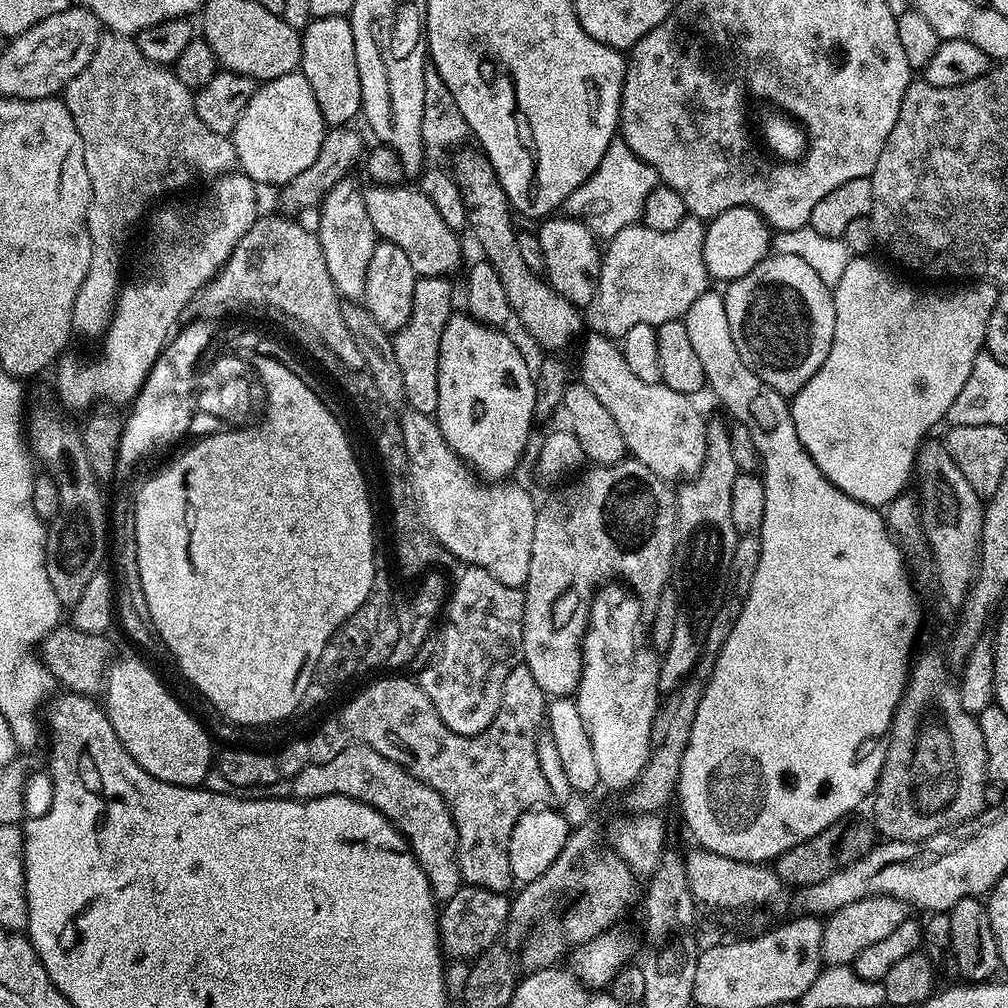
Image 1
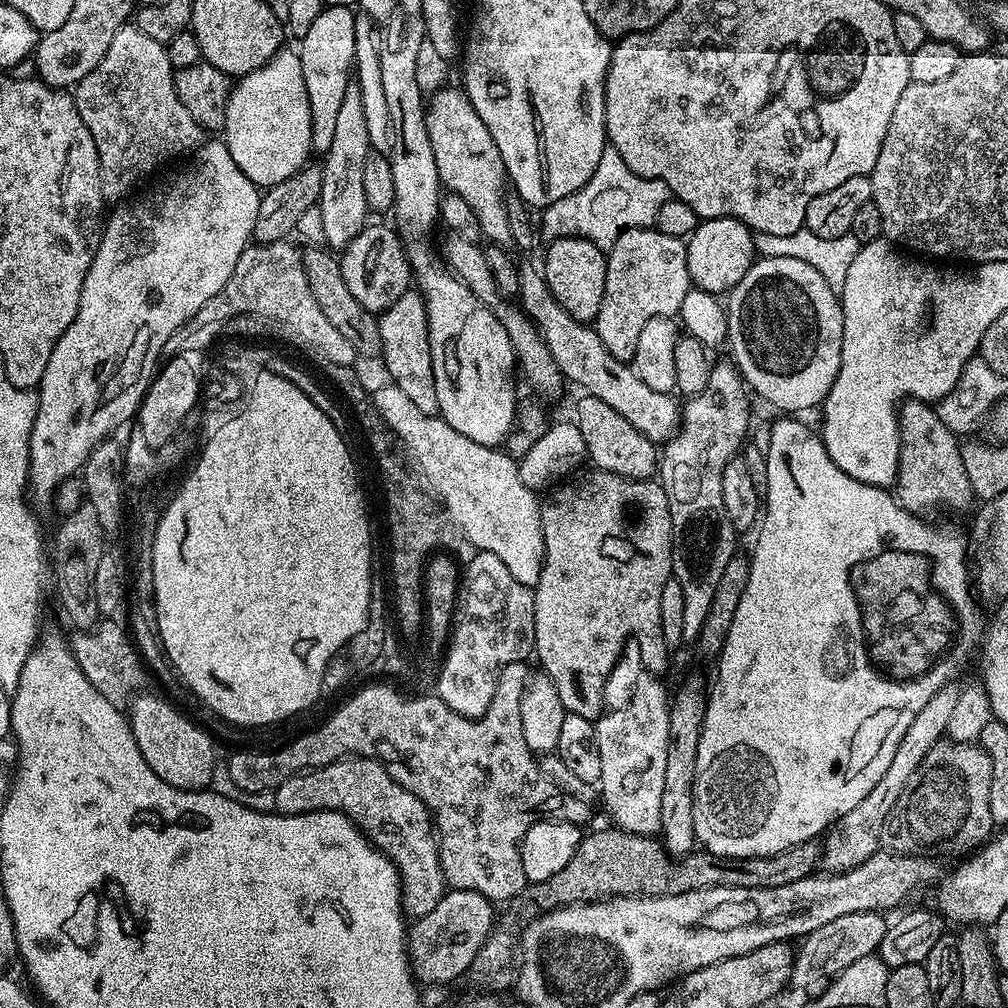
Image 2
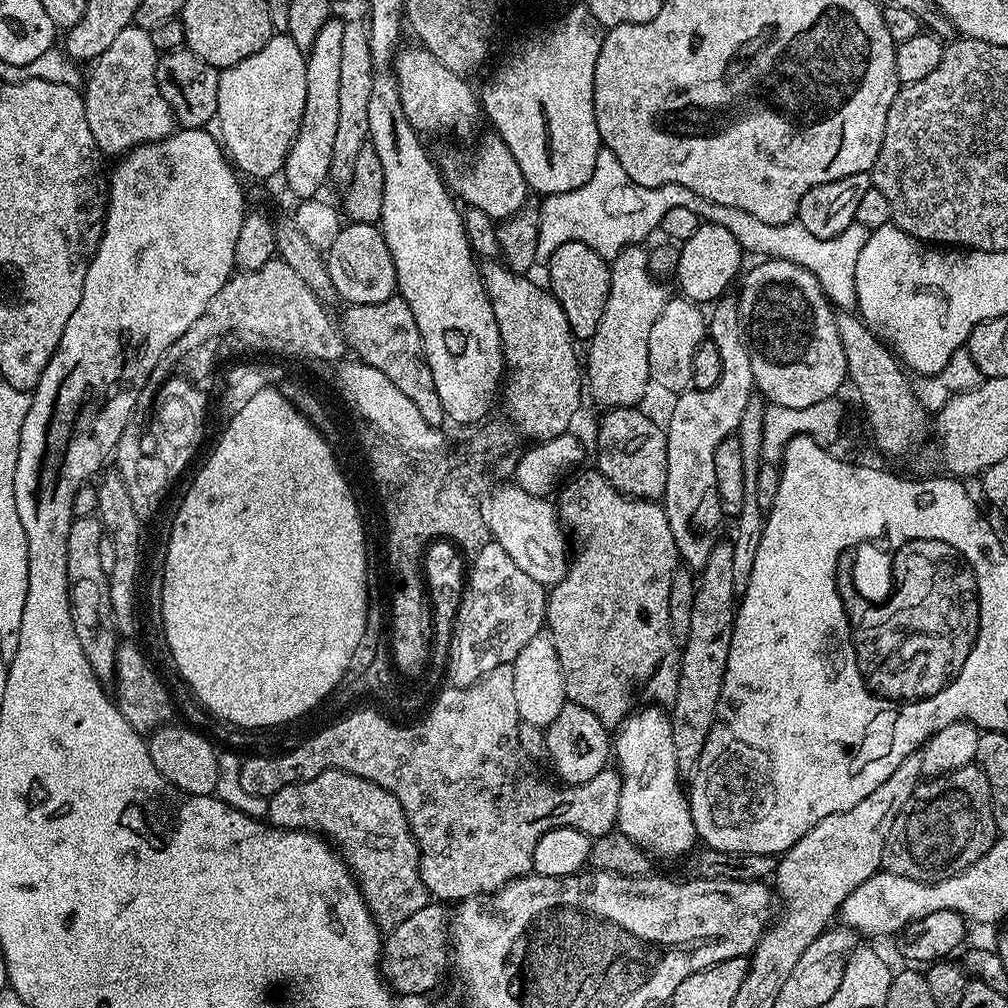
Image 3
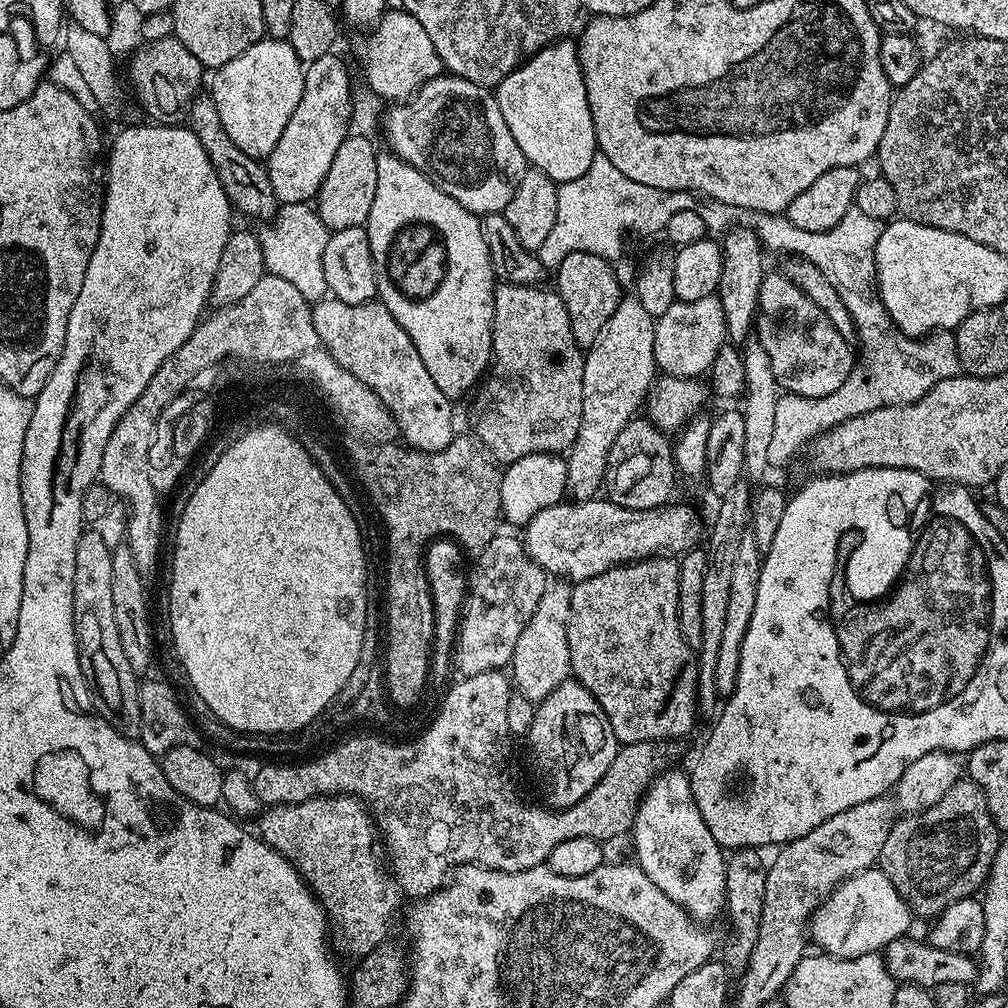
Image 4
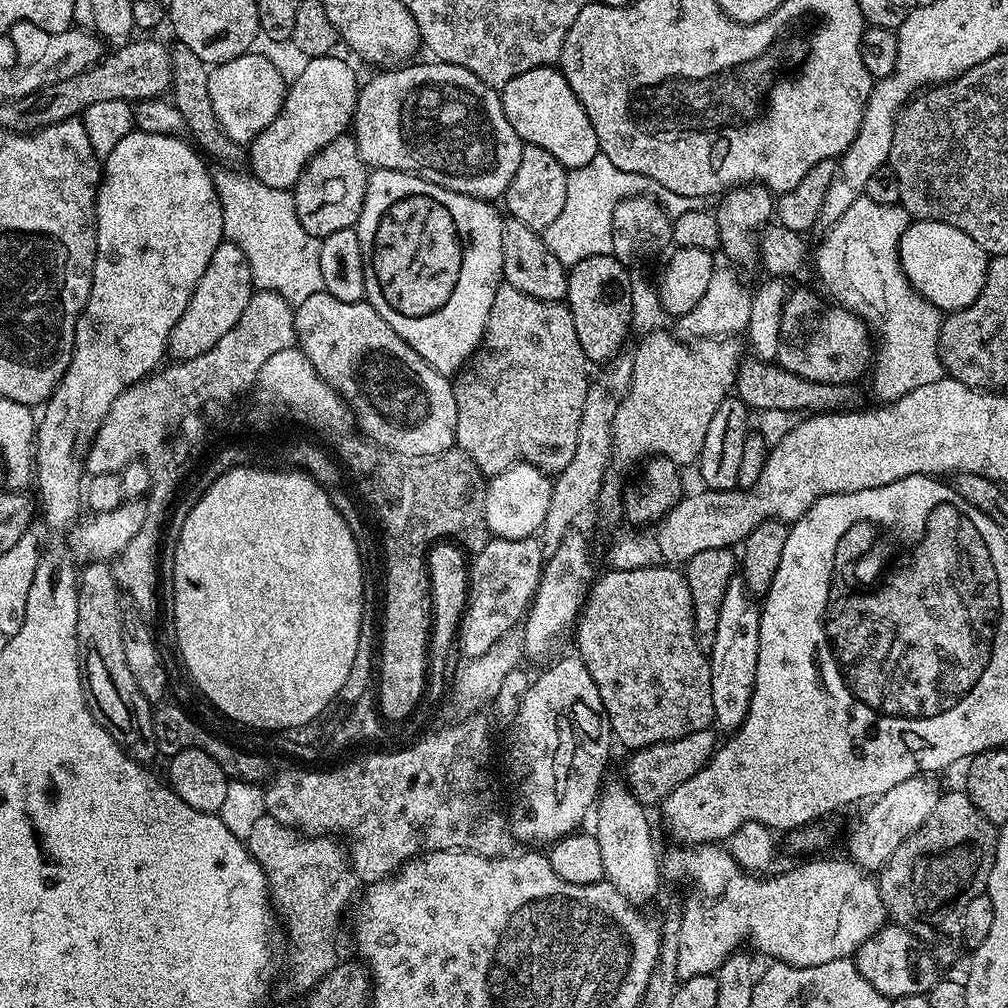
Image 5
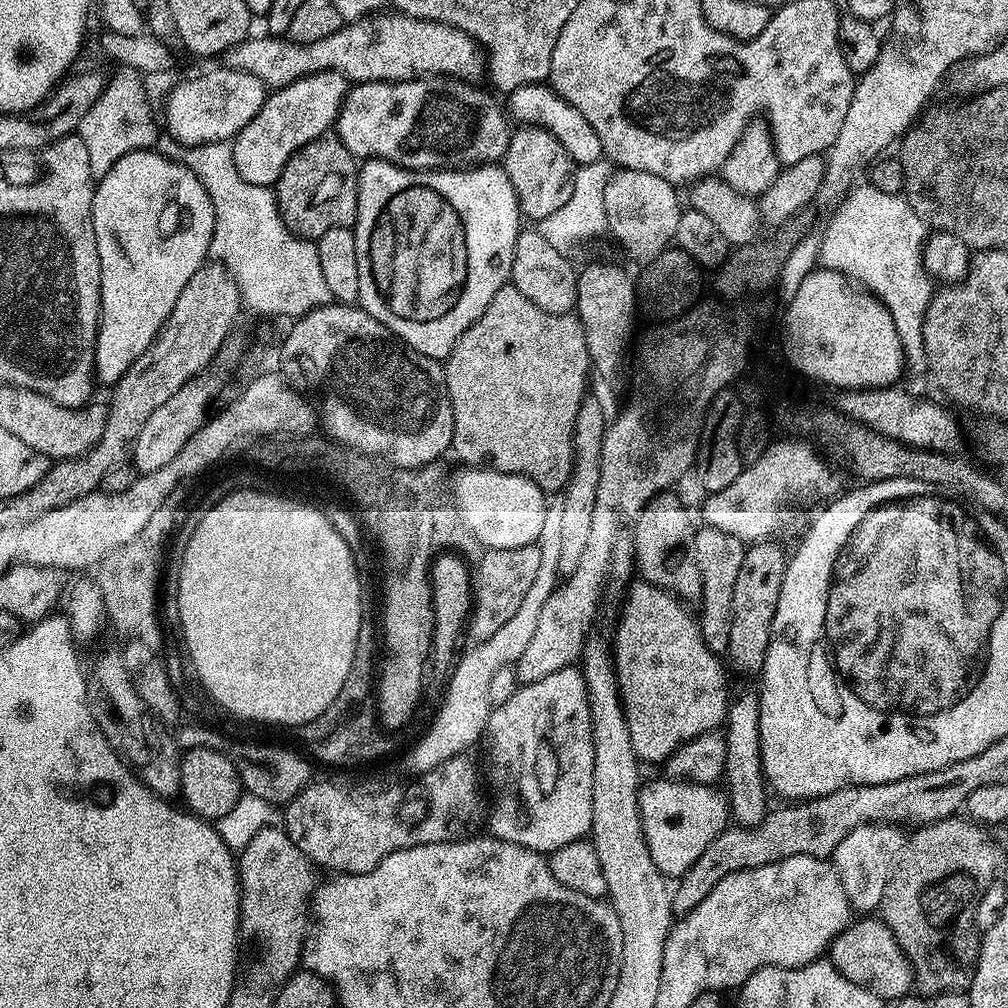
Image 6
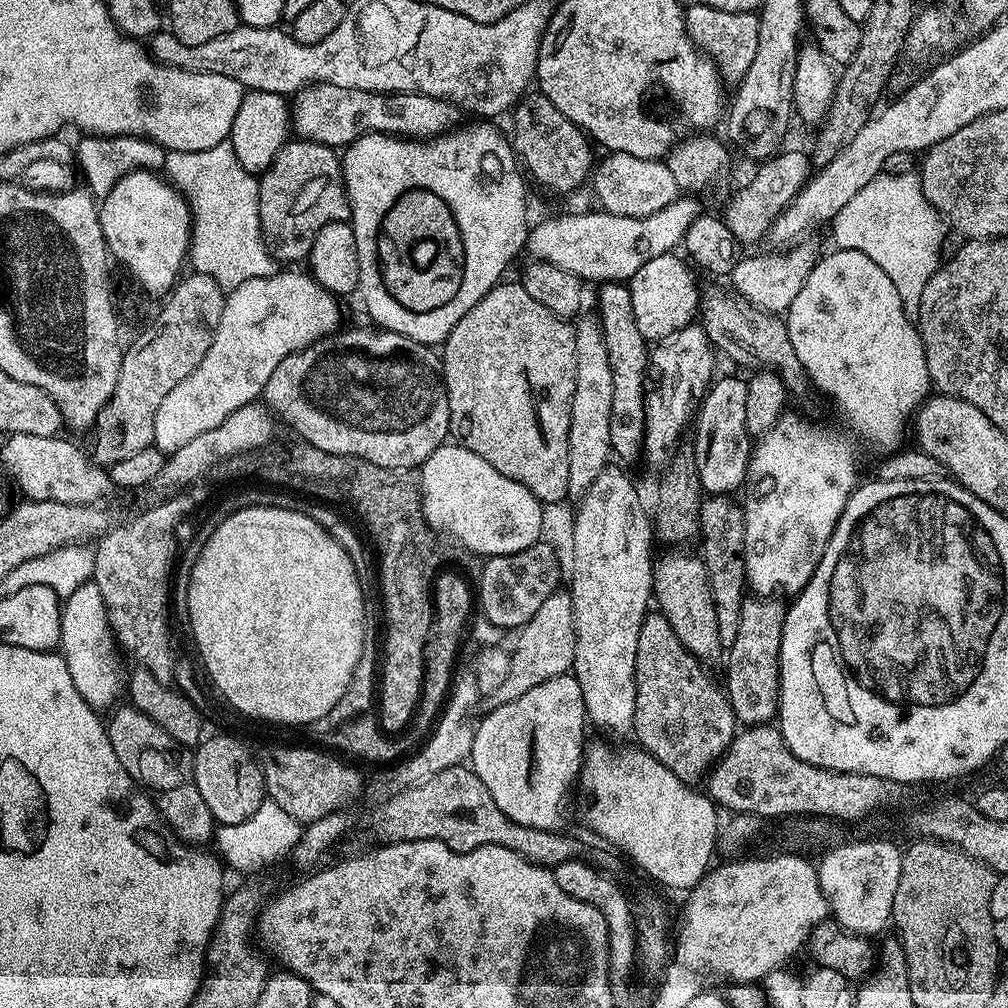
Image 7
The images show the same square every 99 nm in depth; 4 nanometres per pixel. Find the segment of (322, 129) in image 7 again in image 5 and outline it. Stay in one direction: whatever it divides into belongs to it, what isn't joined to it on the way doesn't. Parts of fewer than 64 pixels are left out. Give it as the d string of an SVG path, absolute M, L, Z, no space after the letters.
M443 62L416 63L377 71L380 73L357 91L356 112L352 115L350 128L358 154L369 169L410 172L451 192L489 202L499 201L516 175L518 162L522 162L522 150L526 147L518 134L514 134L514 126L506 122L500 92L486 86L482 78L470 74L470 70L462 66Z

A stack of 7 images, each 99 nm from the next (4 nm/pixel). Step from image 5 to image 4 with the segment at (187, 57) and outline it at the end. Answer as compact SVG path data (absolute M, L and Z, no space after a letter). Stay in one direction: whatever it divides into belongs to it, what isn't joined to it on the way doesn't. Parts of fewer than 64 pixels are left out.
M197 95L192 100L186 120L192 133L202 143L202 148L214 166L218 180L235 211L239 215L241 212L244 216L253 216L254 219L260 220L259 222L271 221L280 203L270 183L267 167L235 146L234 140L222 124L222 118L219 117L218 108L214 105L211 95Z

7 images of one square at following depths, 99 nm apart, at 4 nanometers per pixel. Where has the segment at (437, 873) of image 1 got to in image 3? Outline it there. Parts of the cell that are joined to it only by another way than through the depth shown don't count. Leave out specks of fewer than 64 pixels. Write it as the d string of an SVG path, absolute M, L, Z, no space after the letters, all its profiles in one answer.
M328 770L318 778L282 786L269 796L266 820L273 828L315 834L331 842L340 859L351 868L377 928L385 933L402 926L406 918L430 903L428 887L420 877L420 847L398 798L382 790L382 786L358 778L358 774Z

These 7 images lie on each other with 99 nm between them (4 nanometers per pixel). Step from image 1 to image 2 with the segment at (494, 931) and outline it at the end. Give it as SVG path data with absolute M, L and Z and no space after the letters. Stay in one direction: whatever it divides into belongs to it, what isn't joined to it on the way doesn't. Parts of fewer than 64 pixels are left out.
M452 888L445 891L442 902L430 910L430 914L419 917L416 924L407 929L406 951L410 957L412 974L421 985L451 985L451 980L463 977L470 962L482 950L488 935L498 920L493 901L486 899L474 890Z

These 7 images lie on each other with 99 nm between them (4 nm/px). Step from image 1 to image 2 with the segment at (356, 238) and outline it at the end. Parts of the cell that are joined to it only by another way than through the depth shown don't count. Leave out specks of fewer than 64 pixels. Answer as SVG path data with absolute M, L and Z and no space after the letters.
M359 83L346 86L346 98L342 98L342 107L338 110L338 119L334 129L334 139L330 141L330 150L323 153L322 186L318 207L322 214L324 242L334 250L342 250L356 237L368 222L370 209L366 202L366 162L373 151L370 142L370 130L366 130L366 110L362 106L362 90Z

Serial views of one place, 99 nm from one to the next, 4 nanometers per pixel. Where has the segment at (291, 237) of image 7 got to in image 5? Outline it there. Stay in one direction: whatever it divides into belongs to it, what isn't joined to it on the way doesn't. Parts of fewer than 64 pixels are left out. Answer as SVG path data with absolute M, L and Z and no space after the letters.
M351 135L334 138L302 170L296 187L291 189L298 221L306 233L319 238L334 234L334 230L355 228L362 214L366 198L369 167L358 154L358 146Z

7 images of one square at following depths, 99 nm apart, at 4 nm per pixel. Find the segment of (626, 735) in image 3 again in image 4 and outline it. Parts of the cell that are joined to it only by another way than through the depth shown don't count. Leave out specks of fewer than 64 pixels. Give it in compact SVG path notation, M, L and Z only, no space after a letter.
M665 770L652 781L636 807L636 820L632 823L630 837L636 847L635 863L678 906L688 911L697 922L712 922L725 911L724 866L725 849L710 834L710 826L702 818L694 802L692 782L687 775Z

